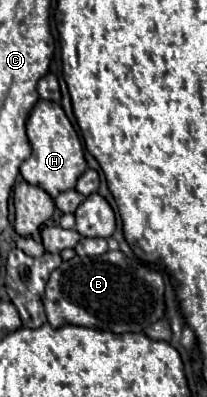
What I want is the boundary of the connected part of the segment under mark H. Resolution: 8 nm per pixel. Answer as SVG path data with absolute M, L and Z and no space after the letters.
M39 99L35 107L31 109L27 117L27 139L31 143L31 157L21 165L21 175L29 185L43 187L53 199L67 191L73 189L77 179L83 175L87 169L85 157L83 157L83 147L79 141L79 135L75 133L73 125L69 123L65 111L61 109L59 103L51 103L45 99Z

